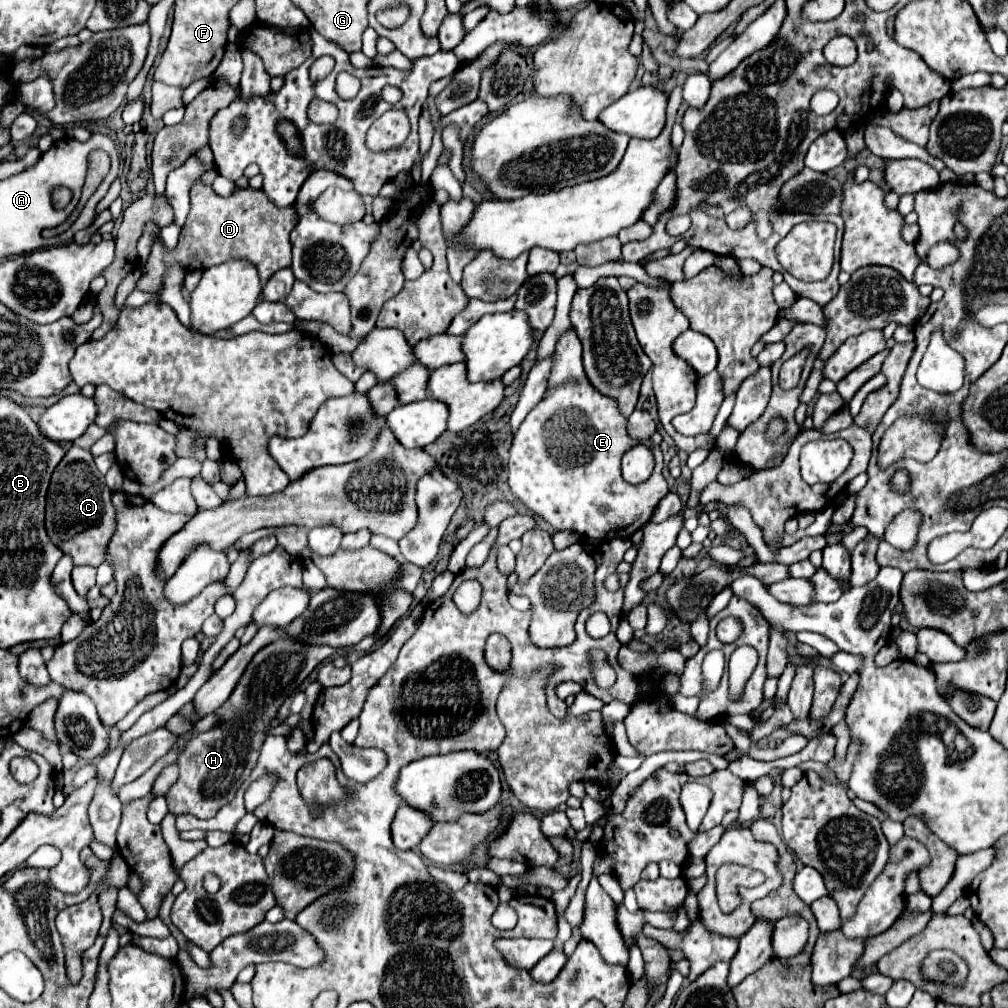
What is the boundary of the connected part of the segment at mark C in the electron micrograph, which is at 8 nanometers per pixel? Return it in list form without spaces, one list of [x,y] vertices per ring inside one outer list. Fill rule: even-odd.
[[[73,445],[53,471],[47,491],[45,529],[49,539],[73,559],[73,565],[97,567],[107,557],[107,545],[115,533],[115,507],[105,477],[95,467],[93,455]]]

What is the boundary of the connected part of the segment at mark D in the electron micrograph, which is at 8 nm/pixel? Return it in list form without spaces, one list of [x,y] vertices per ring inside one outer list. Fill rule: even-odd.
[[[195,181],[191,187],[191,211],[181,227],[179,243],[175,249],[167,249],[159,235],[159,225],[145,223],[143,233],[153,233],[155,243],[151,245],[149,259],[145,263],[147,273],[139,279],[137,289],[157,293],[163,289],[163,275],[167,273],[167,267],[179,265],[183,271],[195,271],[195,269],[207,269],[213,265],[223,263],[227,257],[245,257],[249,259],[257,269],[261,283],[265,285],[267,279],[277,273],[283,267],[289,267],[292,260],[292,245],[290,233],[297,225],[297,211],[295,205],[277,207],[273,201],[269,201],[263,191],[255,191],[251,187],[235,189],[231,197],[219,197],[211,191],[209,185],[201,185]]]

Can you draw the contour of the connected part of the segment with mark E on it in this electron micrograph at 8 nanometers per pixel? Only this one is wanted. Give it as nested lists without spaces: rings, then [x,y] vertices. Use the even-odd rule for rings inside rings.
[[[573,329],[561,335],[555,347],[555,367],[549,375],[549,385],[545,397],[529,411],[525,421],[519,425],[511,443],[509,459],[509,489],[513,497],[525,505],[535,517],[541,517],[555,531],[575,531],[591,539],[629,539],[637,529],[641,529],[653,515],[657,503],[669,493],[667,481],[663,479],[663,451],[651,439],[633,439],[627,431],[627,417],[619,411],[615,399],[599,393],[587,379],[581,361],[581,343]],[[637,443],[649,445],[655,455],[653,475],[639,485],[625,483],[621,477],[621,457],[627,449]]]

